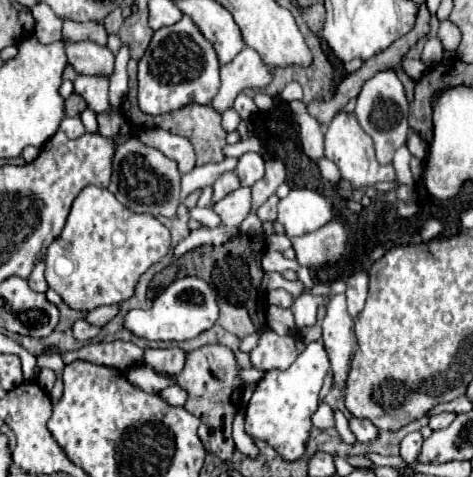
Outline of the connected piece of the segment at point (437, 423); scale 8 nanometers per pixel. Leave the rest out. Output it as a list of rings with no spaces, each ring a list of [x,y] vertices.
[[[439,413],[439,415],[433,415],[431,421],[429,421],[429,427],[431,427],[433,431],[437,431],[437,429],[445,429],[445,427],[451,425],[451,421],[453,421],[455,417],[457,417],[455,413]]]

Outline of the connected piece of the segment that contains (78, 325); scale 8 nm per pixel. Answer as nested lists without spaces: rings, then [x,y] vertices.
[[[83,319],[75,321],[75,325],[73,325],[73,337],[75,337],[77,341],[89,341],[89,339],[93,339],[97,333],[99,333],[99,327],[93,327],[93,325],[89,325],[89,323],[83,321]]]

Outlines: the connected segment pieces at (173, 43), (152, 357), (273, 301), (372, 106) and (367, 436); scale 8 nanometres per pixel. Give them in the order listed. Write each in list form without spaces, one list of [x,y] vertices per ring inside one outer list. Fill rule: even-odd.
[[[183,15],[175,25],[155,31],[145,55],[139,61],[139,107],[149,115],[163,115],[187,103],[211,103],[219,91],[219,59],[215,49],[197,29],[191,17]]]
[[[179,347],[171,349],[145,349],[143,361],[151,363],[157,371],[167,371],[167,375],[179,375],[185,367],[187,353]]]
[[[283,289],[269,291],[267,299],[269,299],[269,305],[277,305],[277,307],[291,307],[291,305],[293,305],[291,295],[289,295],[287,291],[283,291]]]
[[[391,69],[379,71],[377,75],[373,75],[371,79],[365,81],[365,85],[357,97],[355,115],[361,123],[361,127],[371,135],[371,139],[375,143],[377,161],[379,163],[391,163],[397,147],[405,145],[407,131],[409,131],[409,103],[405,97],[403,83],[399,81],[395,71],[391,71]]]
[[[353,417],[349,427],[351,427],[351,431],[353,431],[353,435],[357,437],[359,443],[371,443],[371,441],[375,441],[379,437],[379,429],[367,419],[355,419]]]

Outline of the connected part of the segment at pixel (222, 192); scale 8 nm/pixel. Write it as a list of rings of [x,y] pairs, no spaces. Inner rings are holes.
[[[235,171],[223,173],[223,175],[215,181],[215,185],[213,185],[213,189],[215,189],[213,201],[219,201],[221,197],[225,197],[229,191],[233,191],[233,189],[237,189],[237,187],[239,187],[239,179],[237,179]]]

